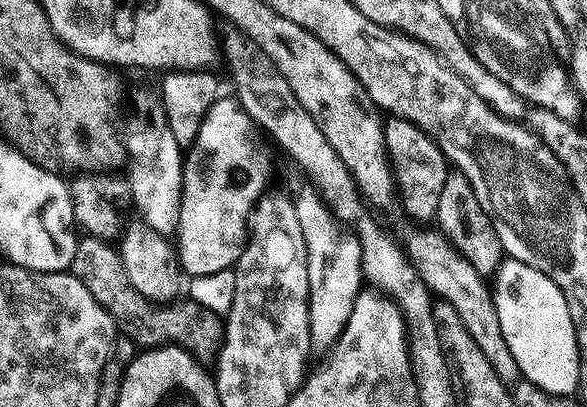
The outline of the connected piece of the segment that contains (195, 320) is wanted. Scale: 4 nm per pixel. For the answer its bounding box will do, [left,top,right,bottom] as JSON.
[71,236,225,363]

